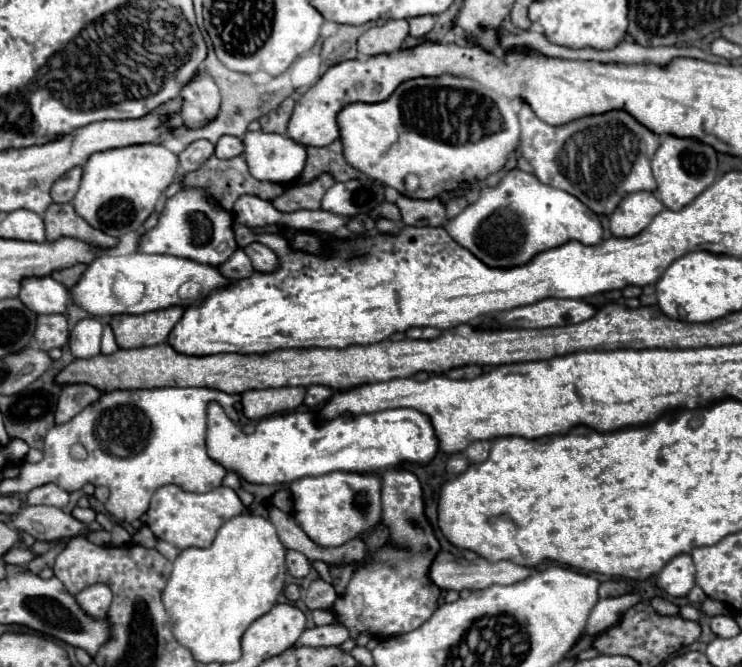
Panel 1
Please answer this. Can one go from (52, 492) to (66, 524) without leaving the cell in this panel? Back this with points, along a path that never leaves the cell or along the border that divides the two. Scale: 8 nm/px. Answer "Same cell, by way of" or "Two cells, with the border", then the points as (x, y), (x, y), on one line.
Two cells, with the border (25, 504), (56, 506), (57, 508), (67, 510)

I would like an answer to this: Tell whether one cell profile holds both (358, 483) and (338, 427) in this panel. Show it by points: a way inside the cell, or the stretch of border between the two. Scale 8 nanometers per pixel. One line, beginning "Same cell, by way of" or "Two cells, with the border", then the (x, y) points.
Two cells, with the border (288, 486), (299, 478), (324, 476), (336, 471), (380, 476)

